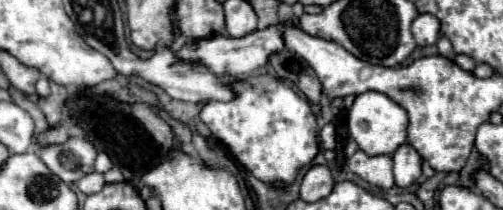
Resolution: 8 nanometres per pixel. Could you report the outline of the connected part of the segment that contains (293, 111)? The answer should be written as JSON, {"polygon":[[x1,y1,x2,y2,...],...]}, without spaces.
{"polygon":[[267,73,238,81,234,89,238,93,238,97,234,101,228,101,228,103,210,101,210,103,206,103,206,107,200,113,200,119,208,125,212,135,218,137,230,149,230,153,254,177,258,177,260,181,266,181,266,183,280,181,282,185,290,185,296,179,298,169,304,165,310,165,318,153,318,139,316,139,318,123,316,123,316,117,312,113,308,99,304,99,282,79,271,77]]}

